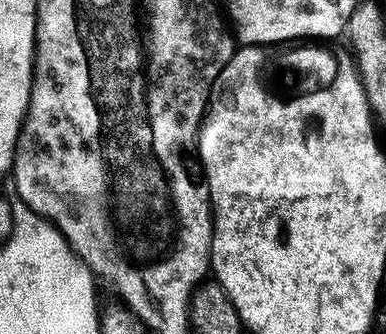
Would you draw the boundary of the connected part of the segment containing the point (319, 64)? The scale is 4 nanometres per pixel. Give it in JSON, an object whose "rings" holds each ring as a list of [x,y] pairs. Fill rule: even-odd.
{"rings":[[[294,41],[285,45],[258,45],[258,55],[262,55],[262,63],[258,63],[258,87],[262,87],[262,95],[274,99],[274,103],[298,103],[298,99],[310,99],[310,95],[334,91],[342,66],[338,51],[326,47],[329,46],[299,45]]]}

